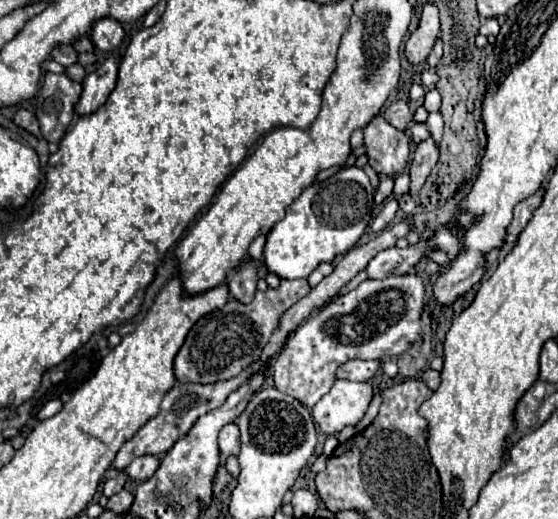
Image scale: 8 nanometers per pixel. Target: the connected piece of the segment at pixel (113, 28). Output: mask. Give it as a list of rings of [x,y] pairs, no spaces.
[[[100,18],[100,20],[94,22],[90,38],[92,38],[92,42],[94,42],[94,46],[98,50],[102,50],[102,52],[110,50],[112,52],[112,50],[116,50],[120,46],[120,42],[124,38],[124,30],[116,20]]]

